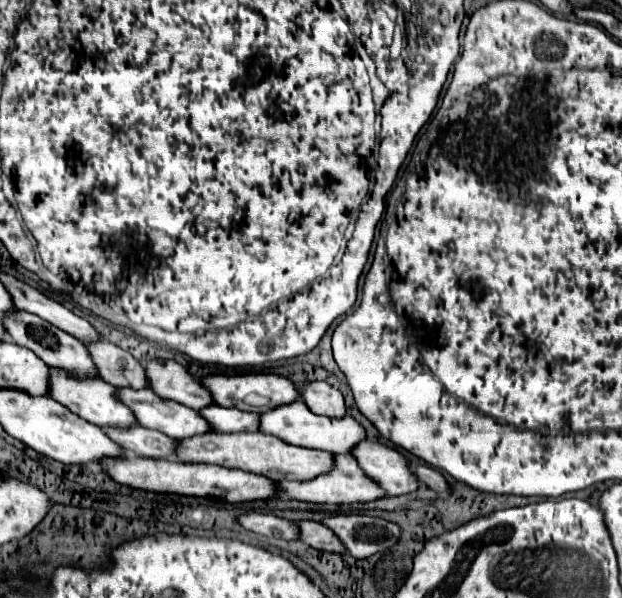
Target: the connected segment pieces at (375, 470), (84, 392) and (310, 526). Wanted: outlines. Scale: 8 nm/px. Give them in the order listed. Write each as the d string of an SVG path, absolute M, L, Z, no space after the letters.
M364 439L350 449L358 465L374 483L384 487L388 495L404 495L418 487L418 479L408 469L408 461L392 447Z
M52 367L48 369L48 383L50 383L50 397L56 399L58 403L66 405L72 413L78 417L98 425L98 427L130 427L134 425L134 415L130 413L128 407L124 407L116 399L116 387L102 381L102 379L74 379L74 375L66 375L64 371L54 371Z
M298 521L298 541L328 553L346 551L336 539L336 535L328 527L322 527L322 523L316 523L316 521Z

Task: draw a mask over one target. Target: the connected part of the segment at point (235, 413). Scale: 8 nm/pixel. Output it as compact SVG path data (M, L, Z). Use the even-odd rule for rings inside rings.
M210 405L198 411L204 419L210 419L210 427L218 433L236 433L236 431L258 431L258 415L238 409L226 409L220 405Z

